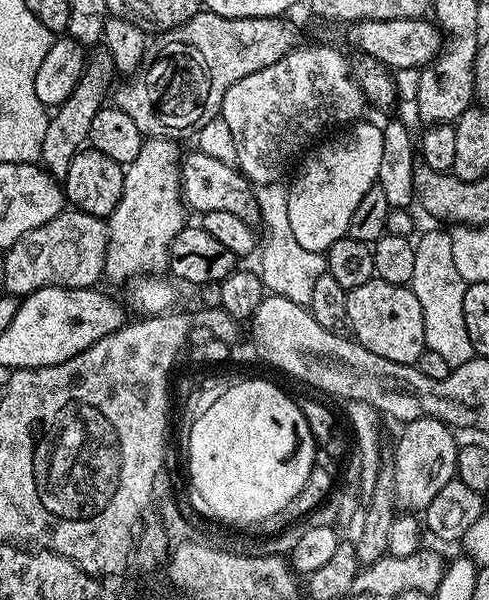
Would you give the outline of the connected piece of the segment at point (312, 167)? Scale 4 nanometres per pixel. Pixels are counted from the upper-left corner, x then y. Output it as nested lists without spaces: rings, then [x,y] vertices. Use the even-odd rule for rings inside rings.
[[[363,121],[345,128],[345,133],[338,134],[333,141],[317,144],[297,171],[292,185],[287,186],[291,230],[299,246],[307,252],[322,253],[345,236],[355,205],[377,184],[384,131],[379,124]]]

